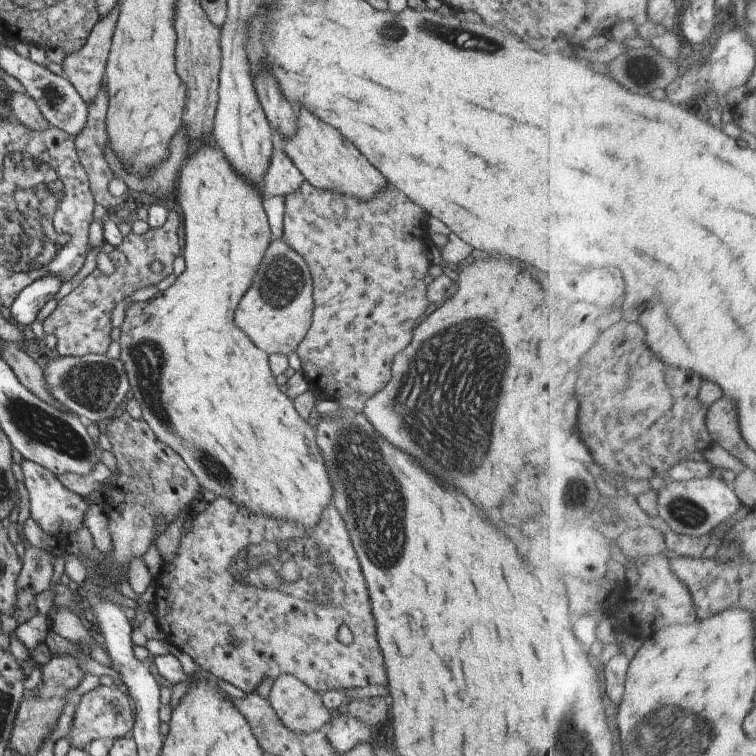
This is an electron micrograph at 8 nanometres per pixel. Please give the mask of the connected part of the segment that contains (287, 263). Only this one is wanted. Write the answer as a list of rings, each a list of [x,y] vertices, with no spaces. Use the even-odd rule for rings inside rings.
[[[271,238],[269,246],[265,248],[261,262],[257,264],[259,270],[253,278],[251,288],[245,292],[245,296],[241,298],[237,310],[235,310],[235,324],[247,334],[247,338],[261,348],[266,354],[283,354],[288,355],[295,351],[297,344],[303,340],[309,326],[312,322],[312,313],[314,303],[312,300],[312,276],[309,275],[308,267],[303,261],[303,258],[293,252],[282,238]]]

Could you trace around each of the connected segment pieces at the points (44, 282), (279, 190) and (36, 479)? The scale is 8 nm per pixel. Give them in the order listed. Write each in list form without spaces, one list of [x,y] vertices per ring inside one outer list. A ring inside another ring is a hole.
[[[43,276],[31,282],[11,302],[10,309],[5,311],[6,317],[21,327],[31,325],[37,312],[55,295],[61,284],[61,278],[57,276]]]
[[[274,139],[273,146],[269,166],[263,174],[263,188],[261,188],[263,198],[289,195],[304,182],[301,172],[281,152],[281,142]]]
[[[22,460],[19,464],[23,474],[23,486],[29,495],[29,515],[35,520],[45,534],[55,538],[57,546],[64,548],[68,535],[83,526],[83,516],[90,504],[87,504],[80,495],[70,492],[57,482],[51,471],[47,471],[41,464]]]

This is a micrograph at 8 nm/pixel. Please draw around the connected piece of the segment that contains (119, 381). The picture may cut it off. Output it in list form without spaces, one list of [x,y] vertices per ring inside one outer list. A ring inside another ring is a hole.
[[[85,354],[81,357],[57,356],[42,360],[45,390],[78,418],[87,418],[97,423],[112,418],[115,408],[130,390],[122,363],[105,355]]]

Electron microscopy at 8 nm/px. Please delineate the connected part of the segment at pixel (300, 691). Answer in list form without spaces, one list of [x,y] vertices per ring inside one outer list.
[[[279,674],[269,690],[268,704],[282,726],[295,733],[310,734],[331,722],[321,695],[291,674]]]

